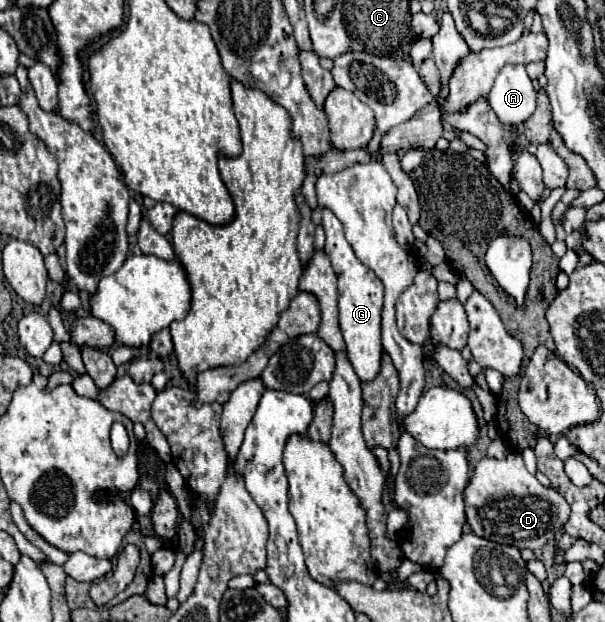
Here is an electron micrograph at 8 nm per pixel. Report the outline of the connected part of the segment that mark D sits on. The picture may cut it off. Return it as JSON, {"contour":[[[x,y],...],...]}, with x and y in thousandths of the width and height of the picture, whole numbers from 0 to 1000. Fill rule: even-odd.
{"contour":[[[846,725],[830,741],[810,738],[810,735],[793,738],[787,754],[783,754],[780,770],[770,780],[767,809],[770,809],[770,838],[790,863],[810,867],[810,870],[826,873],[826,876],[850,876],[856,883],[879,883],[879,886],[893,883],[916,860],[919,844],[936,841],[939,825],[942,825],[942,815],[932,805],[932,799],[919,786],[896,783],[889,777],[889,770],[869,757],[869,748],[853,725]]]}

